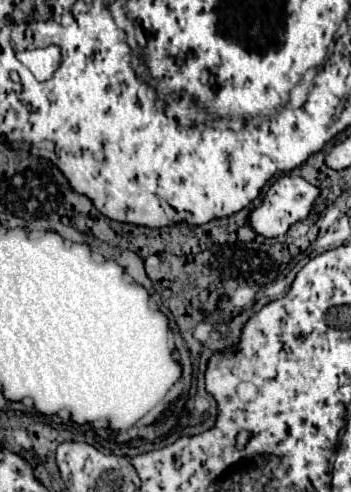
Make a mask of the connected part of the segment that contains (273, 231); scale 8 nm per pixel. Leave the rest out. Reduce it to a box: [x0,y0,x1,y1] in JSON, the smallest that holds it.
[250,174,320,238]

